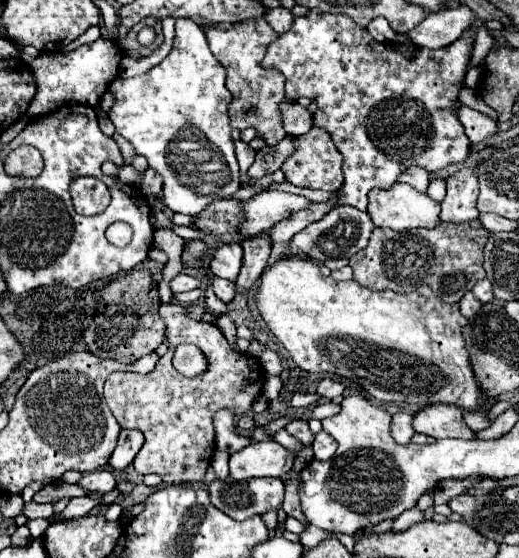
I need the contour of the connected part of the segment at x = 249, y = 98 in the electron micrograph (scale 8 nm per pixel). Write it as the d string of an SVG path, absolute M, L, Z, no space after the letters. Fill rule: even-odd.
M250 19L238 25L236 29L230 31L220 31L220 29L208 29L206 39L208 45L214 53L214 57L224 65L228 77L226 77L226 87L232 93L232 103L228 107L230 113L230 123L236 129L246 129L246 127L256 127L258 135L266 139L268 145L276 145L286 137L286 131L282 127L278 103L286 97L284 95L284 79L278 75L278 71L262 69L260 61L266 53L266 47L276 39L274 31L270 31L270 25L262 19Z

